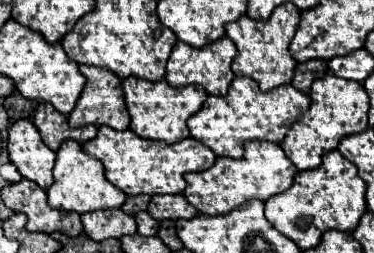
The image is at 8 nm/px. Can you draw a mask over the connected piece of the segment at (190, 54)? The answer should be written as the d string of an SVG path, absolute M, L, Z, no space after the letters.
M223 36L217 42L211 42L209 46L203 46L203 48L195 48L195 46L177 42L167 60L165 80L175 88L197 84L197 86L203 86L209 94L223 96L223 94L227 94L227 88L229 88L231 80L235 78L235 74L231 72L231 62L235 56L237 56L237 48L233 46L233 42L227 36Z

